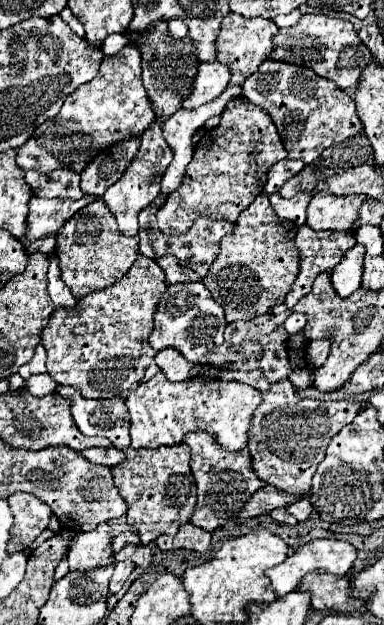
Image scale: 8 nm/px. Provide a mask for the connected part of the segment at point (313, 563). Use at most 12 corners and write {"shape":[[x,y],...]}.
{"shape":[[313,539],[269,569],[277,597],[297,589],[309,571],[345,577],[357,549]]}

